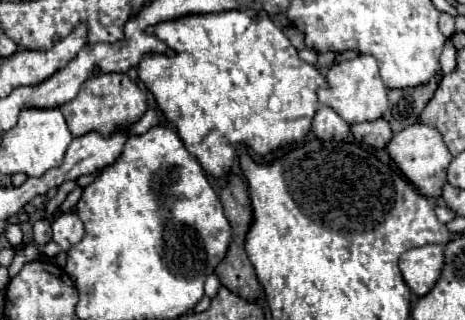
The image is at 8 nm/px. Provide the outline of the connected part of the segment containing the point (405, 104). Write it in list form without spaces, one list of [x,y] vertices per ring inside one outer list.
[[[435,73],[427,83],[405,87],[405,89],[389,89],[389,109],[385,111],[385,119],[391,123],[393,133],[413,125],[419,121],[423,107],[433,97],[435,89],[439,87],[443,73]]]

